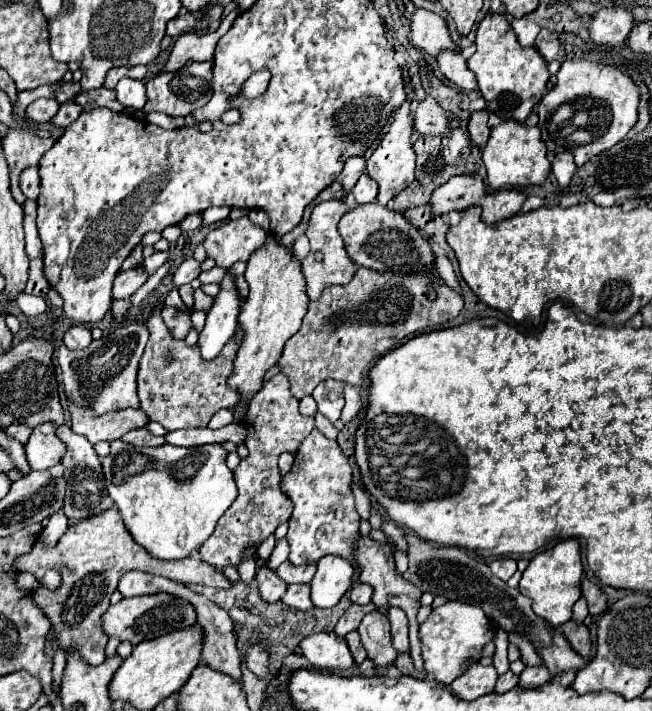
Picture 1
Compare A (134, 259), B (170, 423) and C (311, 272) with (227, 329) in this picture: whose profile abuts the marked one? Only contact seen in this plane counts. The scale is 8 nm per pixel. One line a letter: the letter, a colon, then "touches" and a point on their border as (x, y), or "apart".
A: apart
B: touches (216, 356)
C: apart

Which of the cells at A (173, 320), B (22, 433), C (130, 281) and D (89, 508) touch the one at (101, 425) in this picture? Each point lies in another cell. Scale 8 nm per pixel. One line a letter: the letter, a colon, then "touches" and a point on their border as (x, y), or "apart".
A: apart
B: apart
C: apart
D: touches (82, 435)

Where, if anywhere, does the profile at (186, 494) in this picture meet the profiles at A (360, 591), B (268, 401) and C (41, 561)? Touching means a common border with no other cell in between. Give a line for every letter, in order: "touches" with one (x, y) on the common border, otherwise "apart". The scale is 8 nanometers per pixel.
A: apart
B: touches (224, 512)
C: touches (145, 548)

